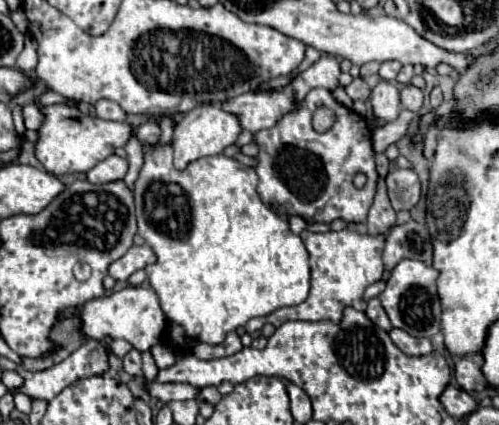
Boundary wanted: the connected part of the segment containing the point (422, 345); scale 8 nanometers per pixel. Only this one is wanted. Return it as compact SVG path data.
M391 329L389 335L391 335L393 343L395 343L405 355L417 357L417 355L429 355L429 353L433 351L429 339L417 339L417 337L411 337L411 335L407 335L405 331L399 331L399 329Z

